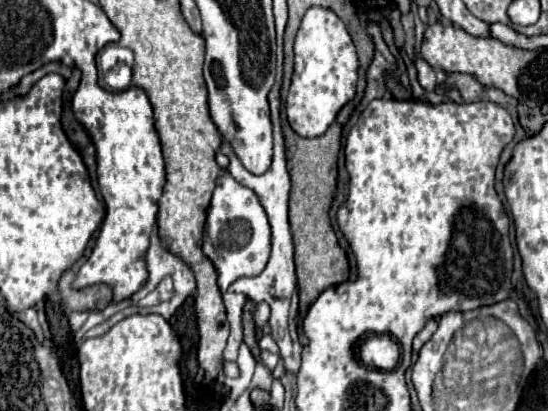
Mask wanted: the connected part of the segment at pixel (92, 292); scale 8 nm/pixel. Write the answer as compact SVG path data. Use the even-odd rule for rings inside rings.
M77 261L69 271L65 271L61 281L59 281L63 309L65 311L103 311L111 303L111 297L113 297L111 287L91 285L83 291L71 289L71 283L73 283L79 267L81 267L81 261Z

